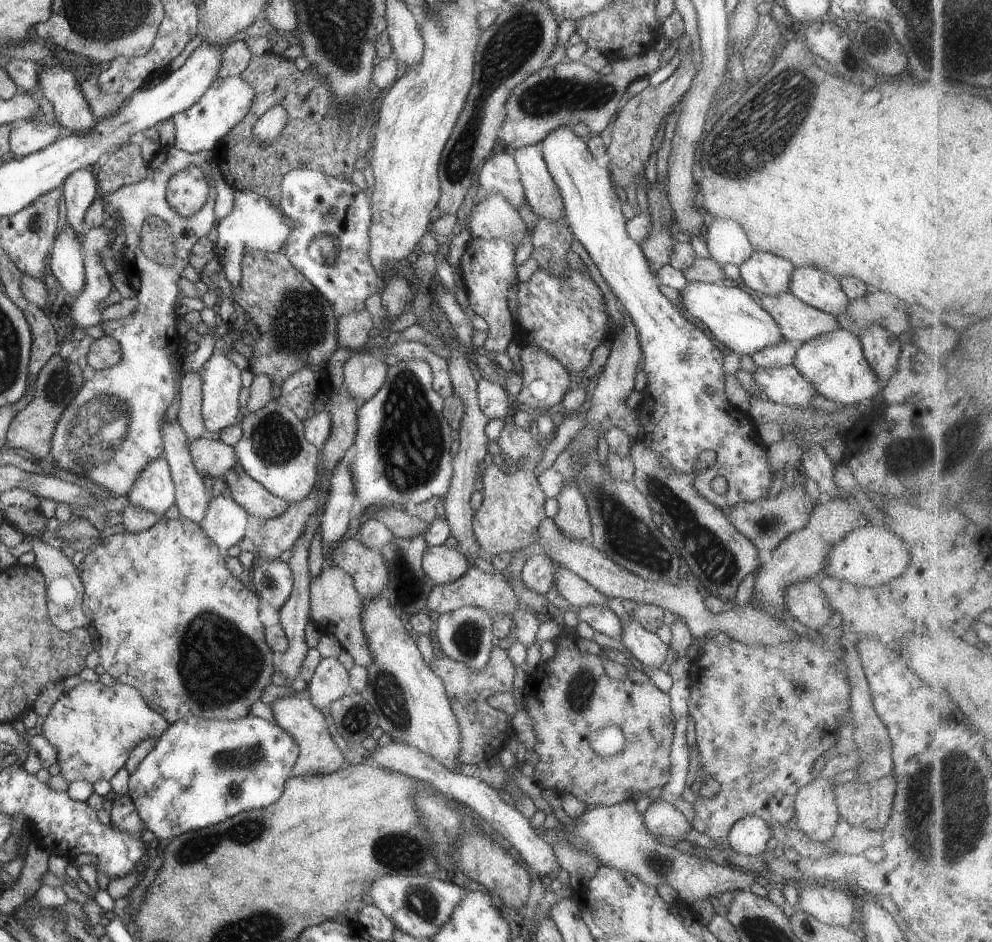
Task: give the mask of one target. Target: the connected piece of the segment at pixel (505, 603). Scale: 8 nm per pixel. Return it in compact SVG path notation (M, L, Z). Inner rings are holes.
M471 565L455 581L434 585L425 602L425 608L428 611L438 611L440 615L466 605L480 607L494 616L500 613L512 615L520 605L520 602L514 589L506 582L505 576L500 571L484 572L474 565Z

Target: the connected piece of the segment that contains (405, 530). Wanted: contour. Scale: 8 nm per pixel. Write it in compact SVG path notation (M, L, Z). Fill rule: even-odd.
M382 506L375 518L382 521L392 531L394 537L413 537L424 534L430 523L417 516L410 516L400 506Z

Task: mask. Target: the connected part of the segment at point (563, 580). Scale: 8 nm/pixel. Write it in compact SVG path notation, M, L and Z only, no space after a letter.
M558 564L556 566L553 574L554 587L572 606L576 608L583 607L584 605L607 606L606 598L608 597L605 594L596 590L569 568Z

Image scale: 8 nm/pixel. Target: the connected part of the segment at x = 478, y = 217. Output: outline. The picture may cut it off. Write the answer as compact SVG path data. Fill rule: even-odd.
M496 192L476 202L469 228L473 238L508 238L516 248L526 238L527 231L516 206Z

